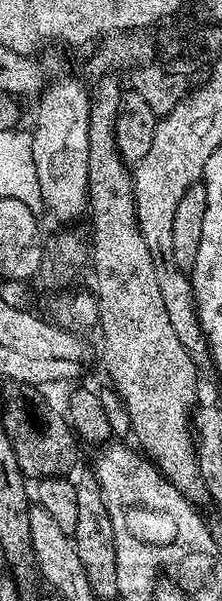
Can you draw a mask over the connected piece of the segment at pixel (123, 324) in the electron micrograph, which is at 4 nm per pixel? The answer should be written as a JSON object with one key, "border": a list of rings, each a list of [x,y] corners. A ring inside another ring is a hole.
{"border":[[[100,77],[95,80],[96,88],[90,91],[90,149],[88,150],[88,210],[92,215],[92,237],[90,235],[90,268],[96,278],[94,296],[99,315],[98,332],[104,342],[104,365],[112,378],[111,386],[122,397],[126,413],[130,413],[130,435],[135,446],[160,470],[169,483],[174,485],[188,499],[199,501],[206,492],[202,473],[196,456],[194,438],[194,412],[196,403],[196,371],[198,365],[178,341],[174,324],[166,314],[162,301],[162,289],[158,289],[158,277],[154,273],[154,261],[150,249],[146,249],[146,237],[138,229],[138,213],[134,205],[132,171],[120,156],[121,148],[116,138],[116,118],[120,116],[122,86],[116,77]]]}

